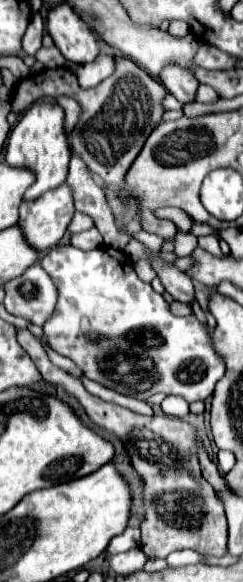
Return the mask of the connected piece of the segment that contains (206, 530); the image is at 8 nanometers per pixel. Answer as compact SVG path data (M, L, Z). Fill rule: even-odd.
M17 329L17 343L29 353L33 363L37 365L41 377L55 385L65 387L67 393L79 399L85 407L87 415L99 427L109 429L117 437L125 441L127 453L135 471L145 481L145 511L147 517L141 523L141 551L151 557L167 557L179 549L193 549L203 555L225 555L227 553L227 521L223 503L215 497L215 489L203 479L199 459L197 459L197 445L195 445L195 427L177 419L177 417L147 417L141 413L133 413L125 407L101 401L85 391L81 381L67 371L55 367L41 343L27 331ZM173 523L193 523L193 527L181 527Z

